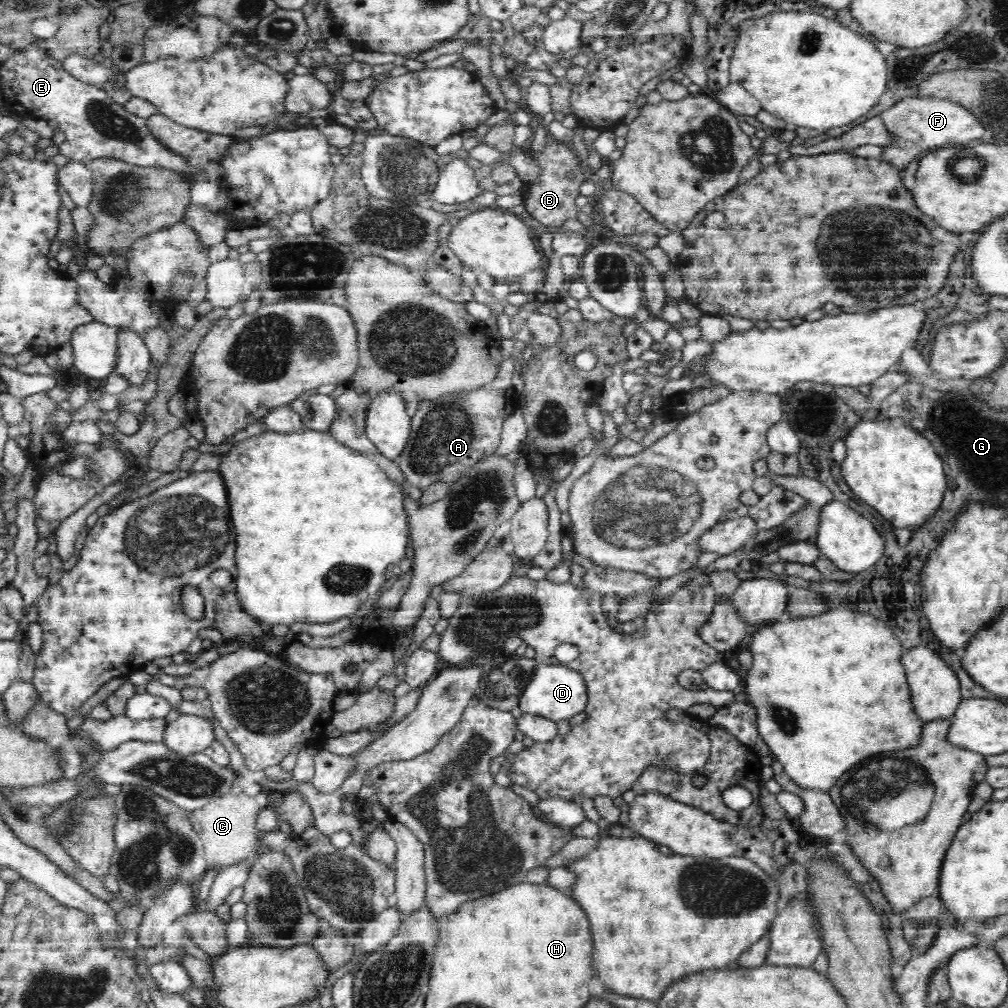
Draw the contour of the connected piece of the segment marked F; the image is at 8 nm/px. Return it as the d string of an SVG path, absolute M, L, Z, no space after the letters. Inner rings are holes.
M904 98L898 100L888 110L881 112L880 116L888 129L889 144L884 146L881 158L890 160L896 168L904 168L910 160L921 156L924 150L946 147L948 142L958 142L966 145L982 141L985 128L979 118L974 116L967 108L957 102L944 98Z

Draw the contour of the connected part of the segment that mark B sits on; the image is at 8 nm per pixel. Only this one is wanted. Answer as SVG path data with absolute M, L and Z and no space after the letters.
M550 140L548 148L544 148L540 152L540 156L536 158L536 162L544 168L542 176L538 180L532 180L528 186L528 194L526 194L526 208L527 212L538 222L546 226L555 227L557 230L562 228L564 220L576 218L576 196L580 182L584 180L578 156L574 150L570 150L568 146L560 144L557 140Z

